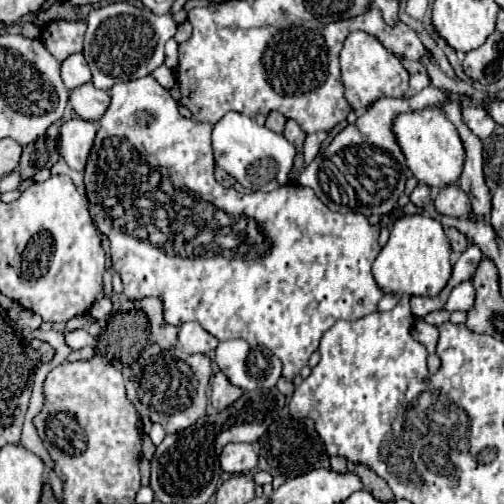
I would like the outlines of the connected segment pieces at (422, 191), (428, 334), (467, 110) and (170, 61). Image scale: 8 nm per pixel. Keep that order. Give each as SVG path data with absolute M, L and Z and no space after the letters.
M419 182L417 184L417 188L411 192L411 202L415 204L415 206L419 206L419 208L423 208L423 206L427 206L429 202L431 202L431 192L429 192L429 186L427 184L423 184L423 182Z
M419 320L419 322L415 322L413 338L415 338L417 342L421 342L431 354L435 354L435 346L437 346L437 340L439 340L439 330L437 330L437 326L431 326L431 324Z
M473 104L463 106L463 122L481 140L485 140L493 132L493 128L495 128L493 118L483 108L477 108Z
M169 40L169 42L165 44L165 66L171 68L171 70L177 68L177 60L179 60L177 48L179 48L179 44L177 44L175 40Z

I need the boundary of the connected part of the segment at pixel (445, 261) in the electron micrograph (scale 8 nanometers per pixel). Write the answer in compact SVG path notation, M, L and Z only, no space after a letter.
M403 216L395 222L387 246L373 264L377 286L385 294L437 296L451 276L451 248L443 226L425 216Z

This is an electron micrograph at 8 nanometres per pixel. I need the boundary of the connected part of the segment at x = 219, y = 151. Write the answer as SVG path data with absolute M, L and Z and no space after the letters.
M239 112L225 114L213 126L213 152L217 166L221 166L245 188L261 192L269 192L271 184L285 186L295 158L295 148L285 140L285 136L275 134L265 126L259 126L255 120Z

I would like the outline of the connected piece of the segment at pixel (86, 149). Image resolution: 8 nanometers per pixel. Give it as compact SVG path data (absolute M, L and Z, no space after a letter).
M81 118L63 122L61 136L59 136L59 150L61 150L61 156L67 160L69 168L77 172L85 170L95 134L97 134L95 122L87 122Z

